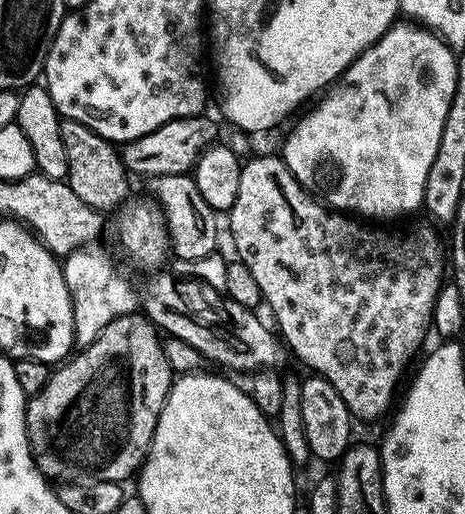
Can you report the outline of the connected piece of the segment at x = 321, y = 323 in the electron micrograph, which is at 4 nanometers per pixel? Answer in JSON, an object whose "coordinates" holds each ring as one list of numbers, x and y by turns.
{"coordinates":[[278,155,254,157,243,164,240,191,228,217,237,260,245,263,260,283,263,302,270,304,278,320,281,340,290,344,310,371,328,378,340,391,351,418,374,421,389,414,398,380,432,329,434,307,444,284,442,276,448,273,444,237,430,225,410,225,403,233,373,229,373,224,335,211,311,196]]}

